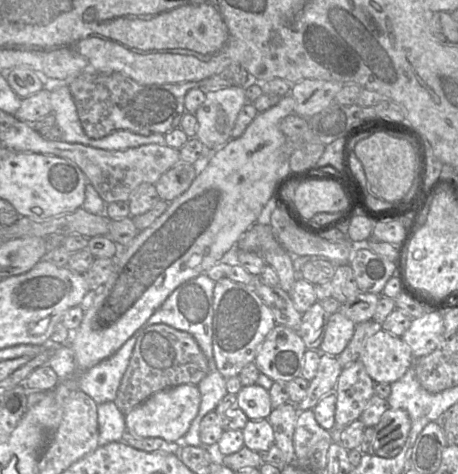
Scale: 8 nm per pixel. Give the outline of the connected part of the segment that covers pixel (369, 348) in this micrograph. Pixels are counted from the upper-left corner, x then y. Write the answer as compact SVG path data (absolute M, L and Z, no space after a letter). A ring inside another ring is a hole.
M380 327L365 342L358 360L375 383L388 384L399 380L415 361L401 337Z

